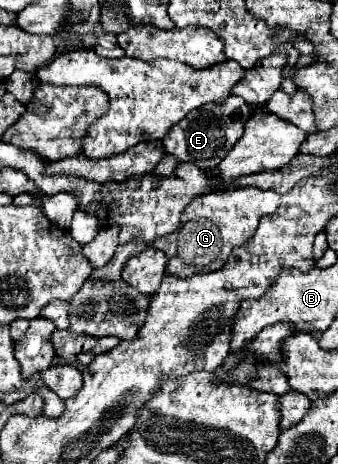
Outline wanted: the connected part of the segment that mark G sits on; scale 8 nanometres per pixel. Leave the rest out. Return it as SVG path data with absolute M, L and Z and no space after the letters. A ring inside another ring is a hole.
M227 188L209 194L201 194L181 214L179 230L155 240L151 246L165 252L169 258L167 274L177 278L189 278L193 274L219 270L235 246L247 244L259 226L259 218L265 212L275 212L281 196L271 190L259 188Z

